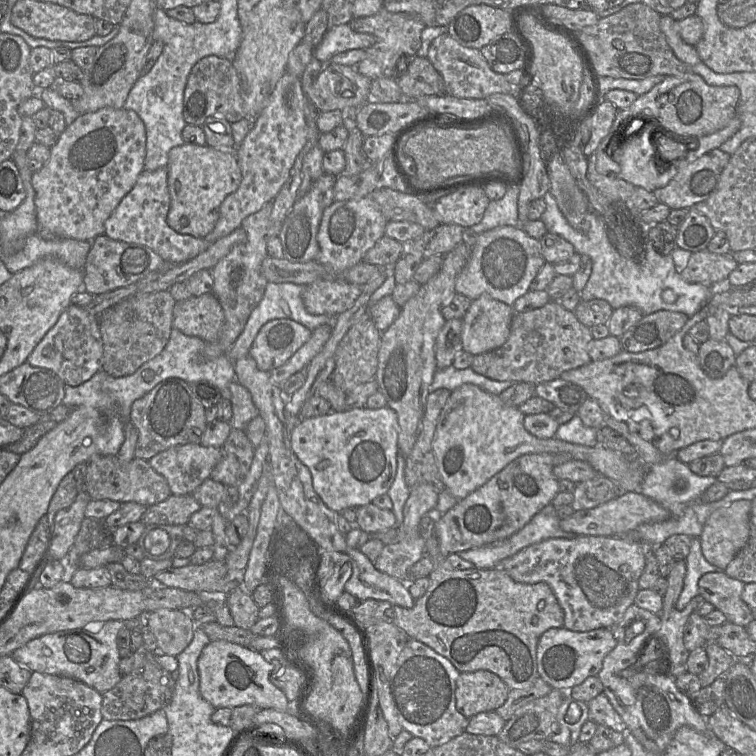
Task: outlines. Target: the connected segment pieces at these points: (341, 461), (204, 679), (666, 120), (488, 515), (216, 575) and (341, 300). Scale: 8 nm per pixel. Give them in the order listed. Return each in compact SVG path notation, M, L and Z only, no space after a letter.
M388 406L377 409L362 407L343 411L330 411L325 415L301 419L292 430L292 433L290 435L290 443L295 455L310 470L312 476L312 484L315 492L328 508L335 511L336 513L340 513L342 509L347 507L360 507L369 504L375 497L386 494L388 492L394 481L397 471L398 433L398 417L393 409Z
M225 640L210 641L198 658L200 694L215 709L253 704L287 712L289 700L270 680L273 670L274 665L266 661L260 651Z
M691 71L682 76L666 76L649 92L638 96L630 107L618 110L610 131L615 133L623 121L635 120L635 124L640 124L637 128L652 124L652 128L658 131L695 139L723 129L737 115L739 99L740 89L737 86L711 86Z
M550 453L522 455L484 485L458 500L435 523L441 553L446 557L450 553L491 545L511 537L527 525L560 492L559 479L553 474L553 455Z
M210 560L204 564L190 564L157 573L153 581L160 586L193 592L223 592L229 595L243 585L244 570L228 570L225 560Z
M317 280L302 286L303 304L312 315L338 316L351 308L361 294L361 286L347 282Z

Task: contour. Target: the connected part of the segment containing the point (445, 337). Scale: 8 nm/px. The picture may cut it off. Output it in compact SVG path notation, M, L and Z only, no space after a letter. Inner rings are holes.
M459 318L446 320L435 343L435 358L437 369L452 365L455 356L463 350L462 345L463 321Z

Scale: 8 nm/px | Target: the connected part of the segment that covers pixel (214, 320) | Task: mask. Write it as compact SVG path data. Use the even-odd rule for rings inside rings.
M211 293L191 296L176 301L173 308L172 326L188 336L196 336L206 343L218 340L224 324L224 312Z

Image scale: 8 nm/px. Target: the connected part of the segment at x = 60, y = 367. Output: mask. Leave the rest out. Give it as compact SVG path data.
M70 304L37 344L26 362L31 366L53 371L65 385L75 387L102 370L102 358L103 341L99 315L92 315L85 308Z

